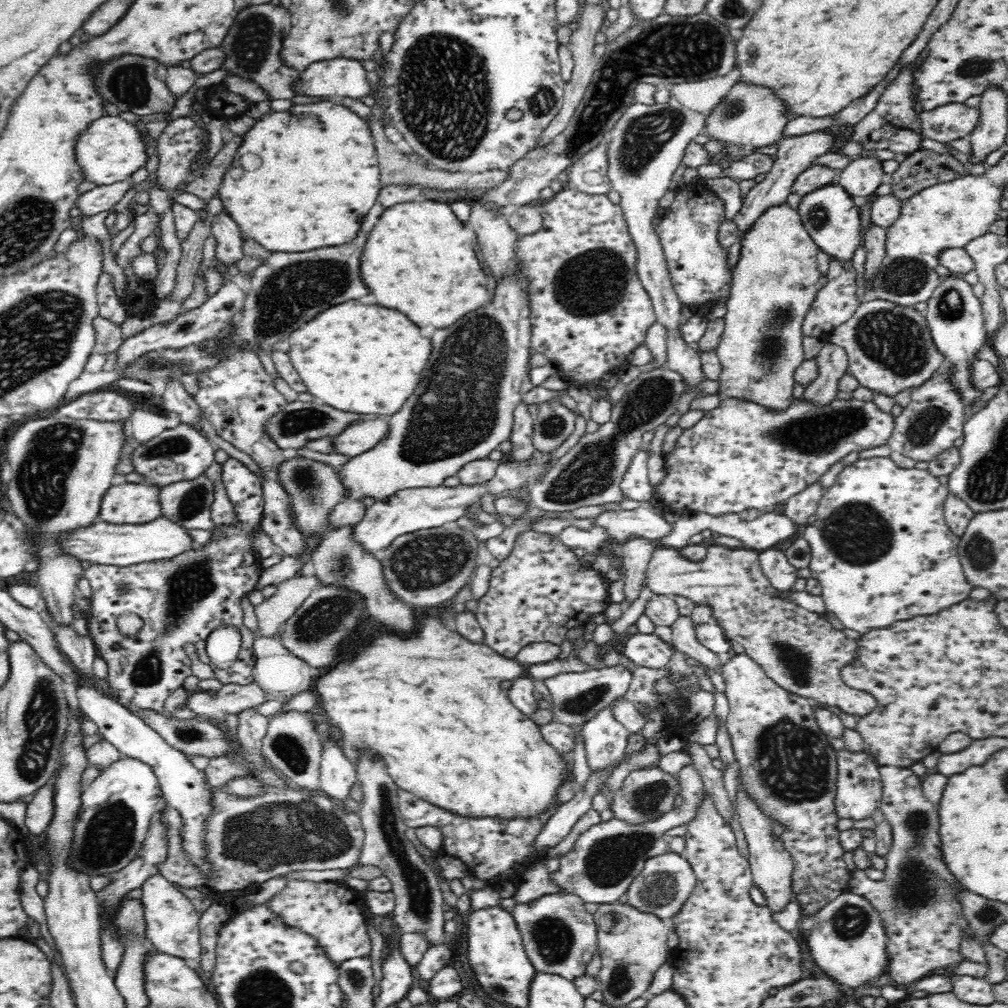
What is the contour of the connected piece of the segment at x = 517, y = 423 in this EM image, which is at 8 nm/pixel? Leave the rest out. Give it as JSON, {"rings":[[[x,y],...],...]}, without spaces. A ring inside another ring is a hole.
{"rings":[[[521,403],[514,410],[513,430],[509,437],[512,448],[504,454],[504,462],[524,464],[535,458],[537,450],[533,446],[533,421],[526,404]]]}

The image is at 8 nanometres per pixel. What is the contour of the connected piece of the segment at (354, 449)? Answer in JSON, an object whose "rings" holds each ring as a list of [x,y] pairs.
{"rings":[[[361,418],[360,421],[352,422],[340,435],[336,436],[334,447],[338,454],[352,458],[376,446],[387,434],[386,420]]]}

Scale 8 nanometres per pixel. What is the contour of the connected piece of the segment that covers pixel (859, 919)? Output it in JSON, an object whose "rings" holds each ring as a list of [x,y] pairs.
{"rings":[[[844,892],[830,903],[827,903],[816,916],[816,924],[810,930],[806,944],[812,959],[818,966],[820,974],[838,982],[847,993],[858,990],[862,986],[872,984],[879,976],[888,971],[887,934],[878,912],[861,895]]]}

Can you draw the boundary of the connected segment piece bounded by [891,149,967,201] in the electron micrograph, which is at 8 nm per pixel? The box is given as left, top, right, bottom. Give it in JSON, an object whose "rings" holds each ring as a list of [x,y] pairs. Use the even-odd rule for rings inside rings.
{"rings":[[[920,149],[907,155],[893,173],[892,193],[900,201],[906,201],[925,187],[960,178],[966,172],[956,157]]]}

